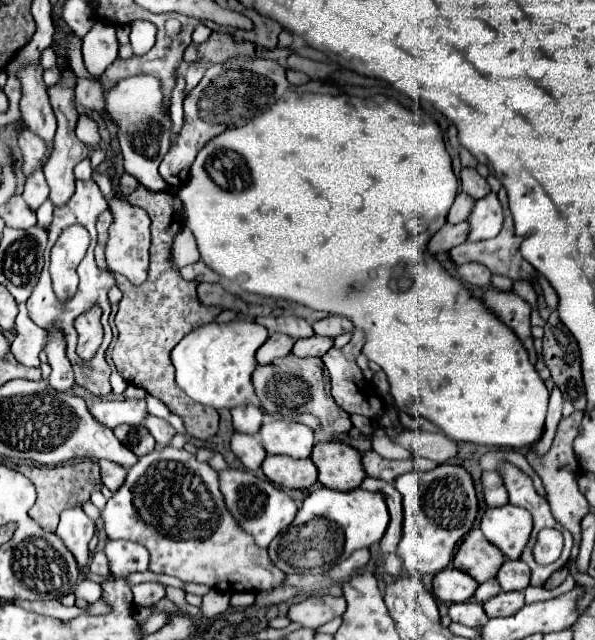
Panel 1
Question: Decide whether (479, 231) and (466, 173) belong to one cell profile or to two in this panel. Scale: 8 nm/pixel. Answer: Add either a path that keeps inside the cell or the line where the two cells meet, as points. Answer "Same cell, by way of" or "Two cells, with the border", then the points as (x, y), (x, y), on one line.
Two cells, with the border (476, 201), (479, 201), (481, 198), (484, 198), (485, 196), (487, 196), (487, 194), (490, 194), (492, 192)

